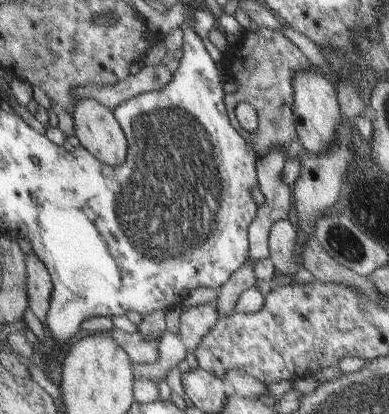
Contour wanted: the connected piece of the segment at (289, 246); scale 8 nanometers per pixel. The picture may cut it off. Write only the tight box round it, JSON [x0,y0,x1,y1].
[268,220,297,276]

